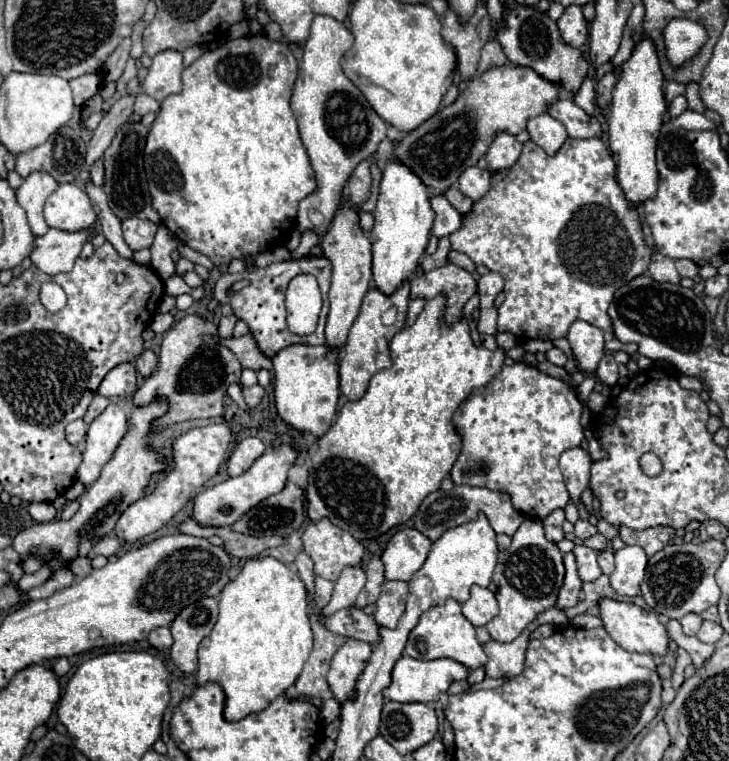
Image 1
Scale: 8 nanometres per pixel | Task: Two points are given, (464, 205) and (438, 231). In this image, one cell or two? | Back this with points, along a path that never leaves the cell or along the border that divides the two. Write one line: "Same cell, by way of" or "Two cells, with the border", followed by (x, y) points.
Two cells, with the border (444, 195), (446, 197), (446, 200), (448, 200), (448, 202), (452, 204), (452, 206), (456, 208), (458, 212), (460, 212), (460, 214), (463, 215)

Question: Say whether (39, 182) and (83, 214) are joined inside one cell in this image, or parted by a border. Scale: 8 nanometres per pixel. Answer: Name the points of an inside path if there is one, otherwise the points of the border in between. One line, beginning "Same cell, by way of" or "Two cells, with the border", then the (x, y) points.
Two cells, with the border (49, 228), (44, 218), (44, 206), (46, 205), (46, 200), (50, 197), (50, 194), (53, 194), (58, 189), (59, 183)

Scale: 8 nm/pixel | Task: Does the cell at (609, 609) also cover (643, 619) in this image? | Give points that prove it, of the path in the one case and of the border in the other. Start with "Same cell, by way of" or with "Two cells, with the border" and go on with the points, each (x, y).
Same cell, by way of (625, 613)

